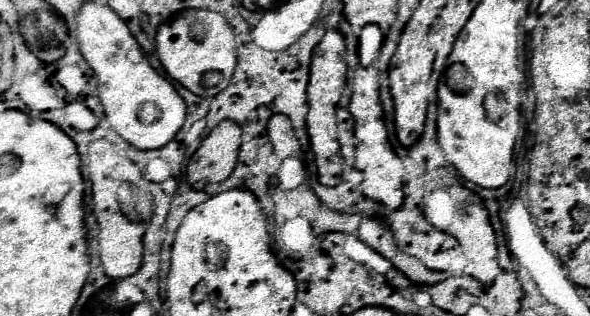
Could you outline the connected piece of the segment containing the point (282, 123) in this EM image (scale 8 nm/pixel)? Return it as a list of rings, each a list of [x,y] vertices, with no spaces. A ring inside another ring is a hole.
[[[276,114],[272,116],[272,120],[268,120],[268,140],[274,148],[274,156],[280,160],[286,160],[300,150],[298,138],[294,136],[288,118],[282,114]]]

